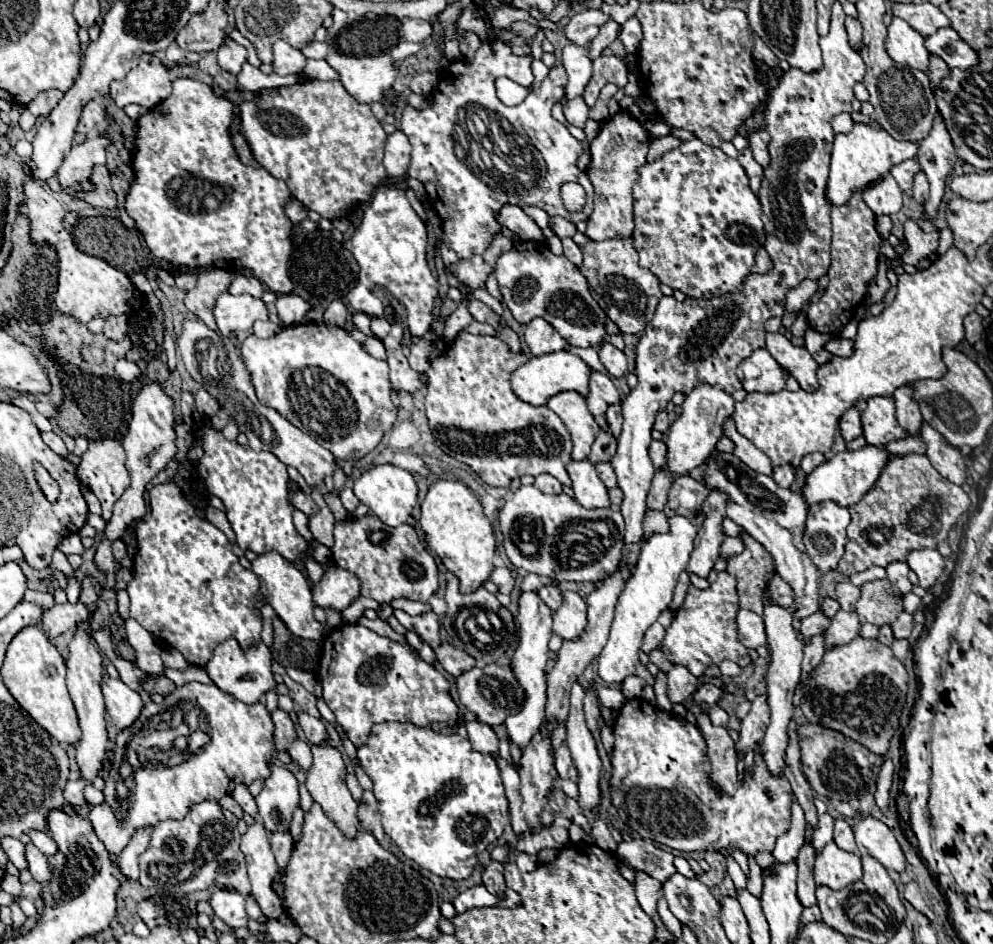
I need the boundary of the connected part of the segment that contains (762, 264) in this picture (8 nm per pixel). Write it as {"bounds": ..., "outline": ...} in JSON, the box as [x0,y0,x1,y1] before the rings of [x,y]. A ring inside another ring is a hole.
{"bounds":[753,246,771,274],"outline":[[[761,246],[759,250],[757,250],[757,254],[755,254],[755,268],[753,268],[753,272],[759,272],[759,274],[763,274],[763,272],[767,272],[771,268],[771,260],[769,260],[769,254],[765,252],[765,248]]]}

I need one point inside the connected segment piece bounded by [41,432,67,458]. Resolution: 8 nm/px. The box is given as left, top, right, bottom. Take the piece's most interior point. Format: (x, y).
(53, 440)

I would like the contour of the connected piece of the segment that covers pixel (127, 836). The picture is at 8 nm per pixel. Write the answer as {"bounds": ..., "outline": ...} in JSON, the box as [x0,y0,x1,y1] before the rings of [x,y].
{"bounds":[87,682,273,858],"outline":[[[185,682],[183,686],[177,686],[171,694],[165,696],[161,704],[149,702],[144,705],[141,715],[152,717],[164,712],[166,709],[178,705],[180,701],[187,700],[197,704],[211,724],[211,742],[201,748],[199,754],[191,754],[185,762],[179,766],[167,766],[167,768],[137,768],[133,772],[135,786],[131,790],[131,796],[121,800],[117,796],[117,772],[121,766],[121,758],[125,758],[125,744],[129,740],[129,732],[123,730],[117,734],[115,740],[115,758],[109,772],[109,778],[105,780],[105,802],[91,808],[87,818],[91,820],[95,834],[99,840],[105,842],[107,850],[113,858],[119,858],[121,850],[131,840],[133,832],[139,826],[155,826],[155,822],[161,820],[179,820],[185,818],[189,808],[193,804],[205,802],[205,800],[219,800],[225,794],[231,794],[239,784],[249,786],[253,780],[265,780],[269,776],[269,760],[273,756],[273,722],[269,718],[267,708],[261,702],[255,704],[243,704],[225,692],[221,692],[215,684],[201,684],[201,682]]]}

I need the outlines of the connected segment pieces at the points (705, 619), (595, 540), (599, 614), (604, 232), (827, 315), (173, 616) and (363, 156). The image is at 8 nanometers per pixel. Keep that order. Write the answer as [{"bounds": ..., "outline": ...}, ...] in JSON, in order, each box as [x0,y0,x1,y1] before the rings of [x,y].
[{"bounds":[663,572,751,676],"outline":[[[719,572],[717,580],[707,590],[689,588],[683,606],[675,612],[675,620],[671,622],[663,650],[673,664],[687,666],[691,674],[703,676],[703,670],[711,664],[719,664],[721,660],[731,660],[737,666],[745,668],[751,664],[747,648],[737,638],[737,592],[735,592],[735,578],[727,572]]]},{"bounds":[499,486,623,582],"outline":[[[521,486],[507,498],[505,506],[501,508],[499,524],[505,536],[503,546],[511,564],[525,572],[547,576],[557,582],[597,582],[599,578],[603,578],[603,574],[615,572],[617,568],[615,564],[619,562],[621,556],[621,546],[623,546],[621,514],[613,512],[611,508],[587,510],[567,494],[545,496],[535,486]]]},{"bounds":[545,566,629,734],"outline":[[[621,566],[621,570],[617,570],[613,576],[609,576],[607,582],[603,582],[601,588],[593,590],[587,596],[587,620],[589,620],[587,628],[583,630],[583,634],[577,640],[563,640],[563,646],[557,652],[555,666],[547,674],[547,704],[545,704],[545,720],[549,722],[547,728],[545,728],[547,734],[551,734],[551,730],[553,730],[553,726],[557,722],[565,722],[567,712],[569,712],[569,690],[571,690],[571,684],[601,654],[601,650],[603,650],[603,646],[607,642],[607,636],[609,636],[609,626],[611,626],[611,620],[613,620],[613,608],[617,604],[617,598],[621,594],[627,578],[629,578],[629,572],[627,572],[627,568]]]},{"bounds":[585,112,651,240],"outline":[[[617,112],[601,124],[599,134],[591,140],[591,164],[587,176],[595,186],[595,210],[587,220],[585,236],[589,240],[631,238],[633,232],[633,196],[631,186],[637,180],[637,166],[645,164],[651,134],[629,112]]]},{"bounds":[807,192,883,334],"outline":[[[853,192],[853,196],[845,204],[833,206],[831,220],[833,220],[831,268],[829,268],[831,282],[825,294],[821,296],[819,304],[811,304],[807,308],[807,320],[809,326],[817,332],[839,334],[839,330],[855,316],[855,310],[863,300],[867,282],[877,272],[879,246],[883,240],[875,230],[875,214],[871,214],[871,208],[863,202],[859,192]]]},{"bounds":[127,482,267,666],"outline":[[[175,482],[153,486],[149,490],[149,506],[151,514],[135,524],[139,550],[133,560],[133,580],[127,584],[131,618],[135,618],[155,638],[179,650],[193,666],[205,666],[211,650],[227,638],[235,638],[243,650],[259,646],[263,620],[255,610],[261,610],[267,600],[259,590],[259,580],[255,574],[239,564],[227,536],[209,520],[195,516],[195,508]]]},{"bounds":[241,80,387,220],"outline":[[[309,80],[289,88],[261,90],[257,102],[241,102],[241,132],[247,138],[253,158],[275,178],[283,180],[291,194],[307,208],[327,220],[343,216],[351,206],[367,202],[377,184],[387,176],[383,166],[385,130],[367,104],[357,102],[339,80]]]}]

